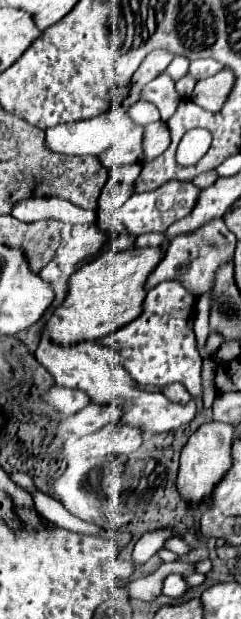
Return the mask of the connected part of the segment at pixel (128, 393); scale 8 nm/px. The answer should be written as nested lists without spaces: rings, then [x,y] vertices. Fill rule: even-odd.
[[[41,337],[35,357],[53,375],[57,385],[85,391],[93,403],[123,405],[125,407],[123,423],[127,423],[127,425],[139,425],[139,427],[147,429],[149,433],[161,433],[161,431],[179,429],[179,427],[191,423],[195,417],[195,411],[197,411],[195,399],[191,399],[191,403],[187,403],[187,405],[175,405],[161,393],[139,391],[137,383],[131,381],[127,371],[117,363],[115,351],[109,347],[103,347],[97,343],[87,343],[87,341],[69,345],[69,347],[61,347],[61,345],[49,341],[47,337]]]

